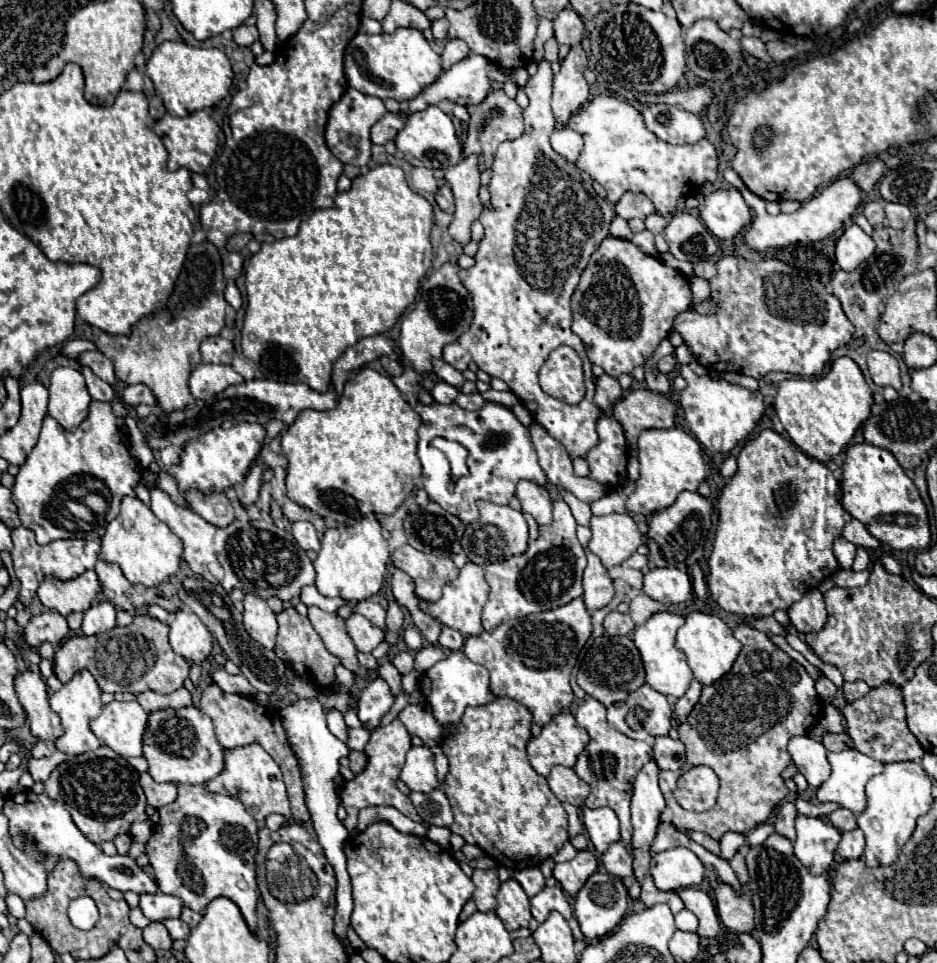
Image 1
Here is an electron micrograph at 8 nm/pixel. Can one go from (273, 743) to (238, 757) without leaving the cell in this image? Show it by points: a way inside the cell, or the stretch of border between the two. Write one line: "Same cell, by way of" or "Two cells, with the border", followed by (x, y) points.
Two cells, with the border (224, 749), (259, 743), (265, 749), (265, 752), (279, 765), (283, 773), (283, 782), (285, 783), (288, 796)

